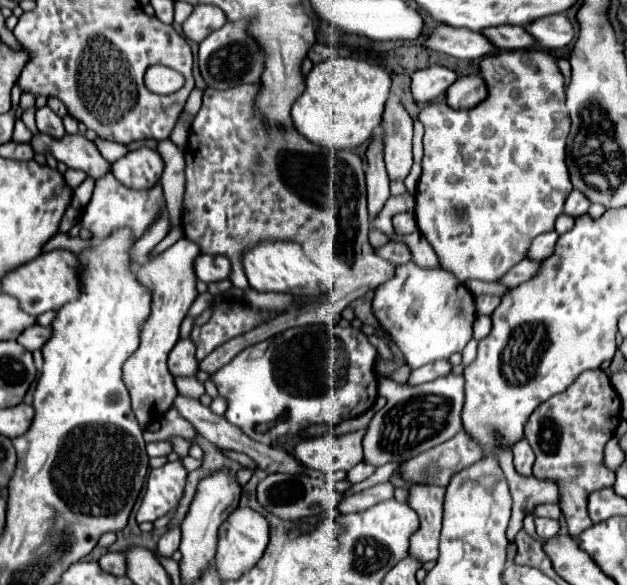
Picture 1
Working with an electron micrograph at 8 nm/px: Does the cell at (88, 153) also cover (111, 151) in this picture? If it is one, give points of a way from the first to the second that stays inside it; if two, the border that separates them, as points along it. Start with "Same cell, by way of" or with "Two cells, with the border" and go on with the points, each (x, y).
Two cells, with the border (93, 140), (102, 156), (111, 163)

